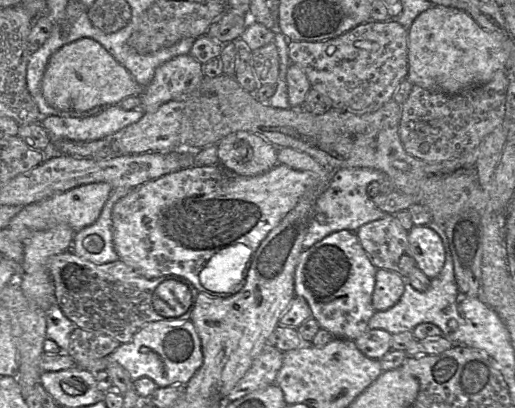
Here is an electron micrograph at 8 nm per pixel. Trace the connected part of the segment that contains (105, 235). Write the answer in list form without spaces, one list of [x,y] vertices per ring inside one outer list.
[[[113,188],[98,219],[76,231],[72,243],[72,251],[76,255],[95,264],[119,260],[113,242],[112,210],[115,203],[132,189]]]

